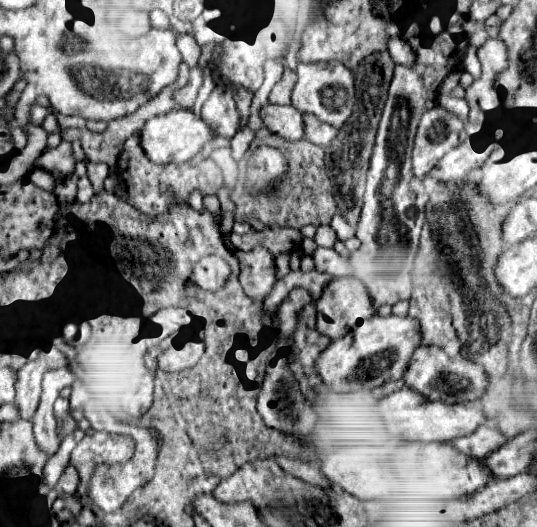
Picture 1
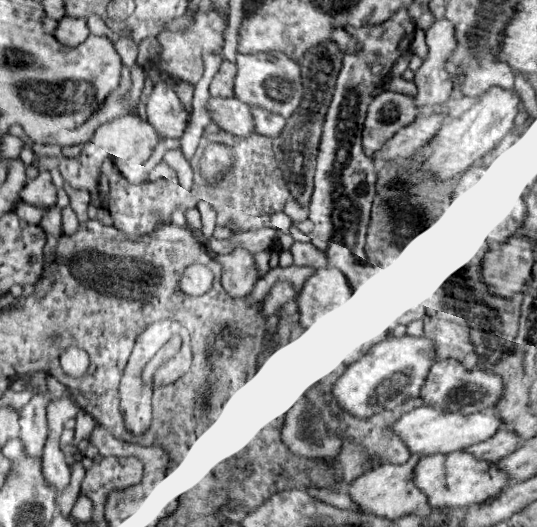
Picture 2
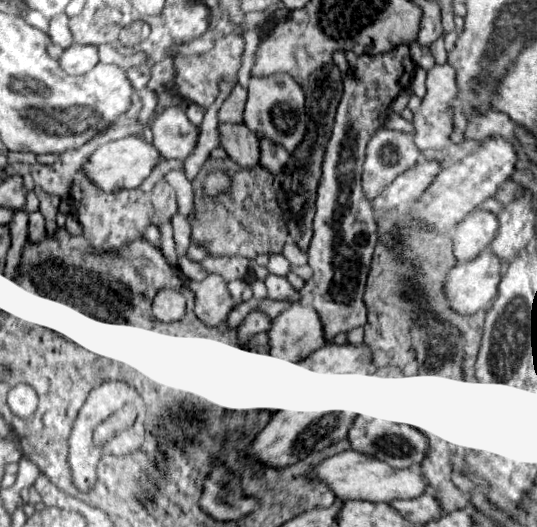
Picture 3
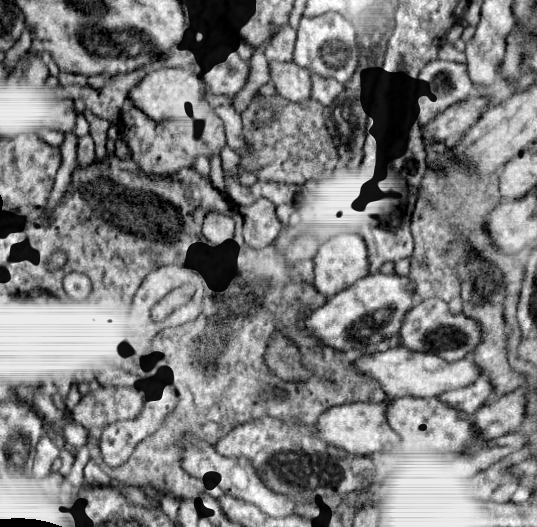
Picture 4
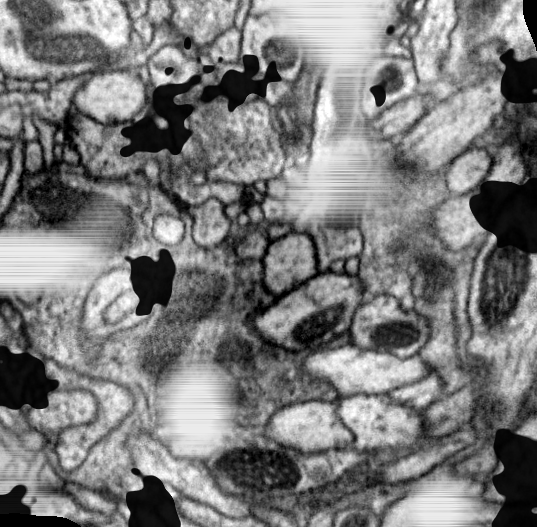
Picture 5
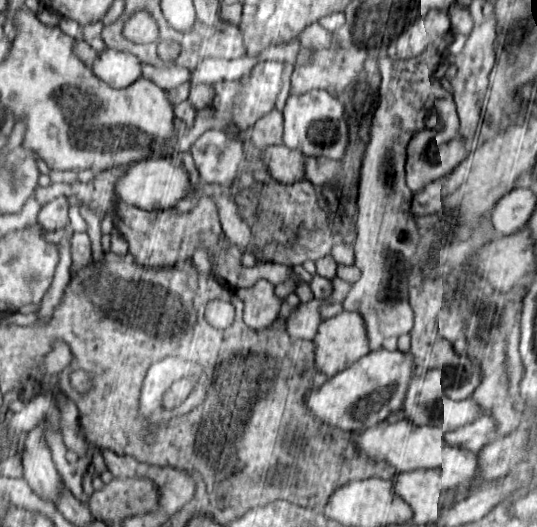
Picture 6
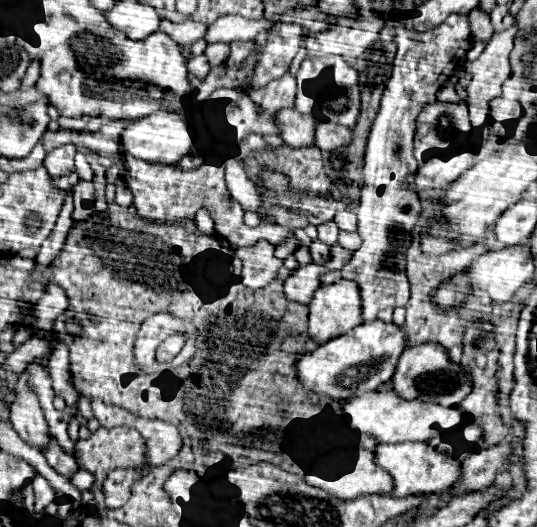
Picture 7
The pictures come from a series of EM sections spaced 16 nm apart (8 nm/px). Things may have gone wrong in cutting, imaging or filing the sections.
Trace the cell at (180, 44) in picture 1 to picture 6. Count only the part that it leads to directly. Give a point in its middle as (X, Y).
(181, 93)

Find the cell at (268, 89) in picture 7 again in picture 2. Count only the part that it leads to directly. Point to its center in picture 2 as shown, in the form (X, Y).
(223, 86)

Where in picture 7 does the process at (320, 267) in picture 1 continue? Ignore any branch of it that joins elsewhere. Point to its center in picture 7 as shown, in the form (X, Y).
(320, 252)

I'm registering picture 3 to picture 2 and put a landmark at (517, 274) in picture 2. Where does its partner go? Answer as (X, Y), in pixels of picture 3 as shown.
(484, 290)

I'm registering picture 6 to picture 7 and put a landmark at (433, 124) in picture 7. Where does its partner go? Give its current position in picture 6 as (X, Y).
(423, 150)

